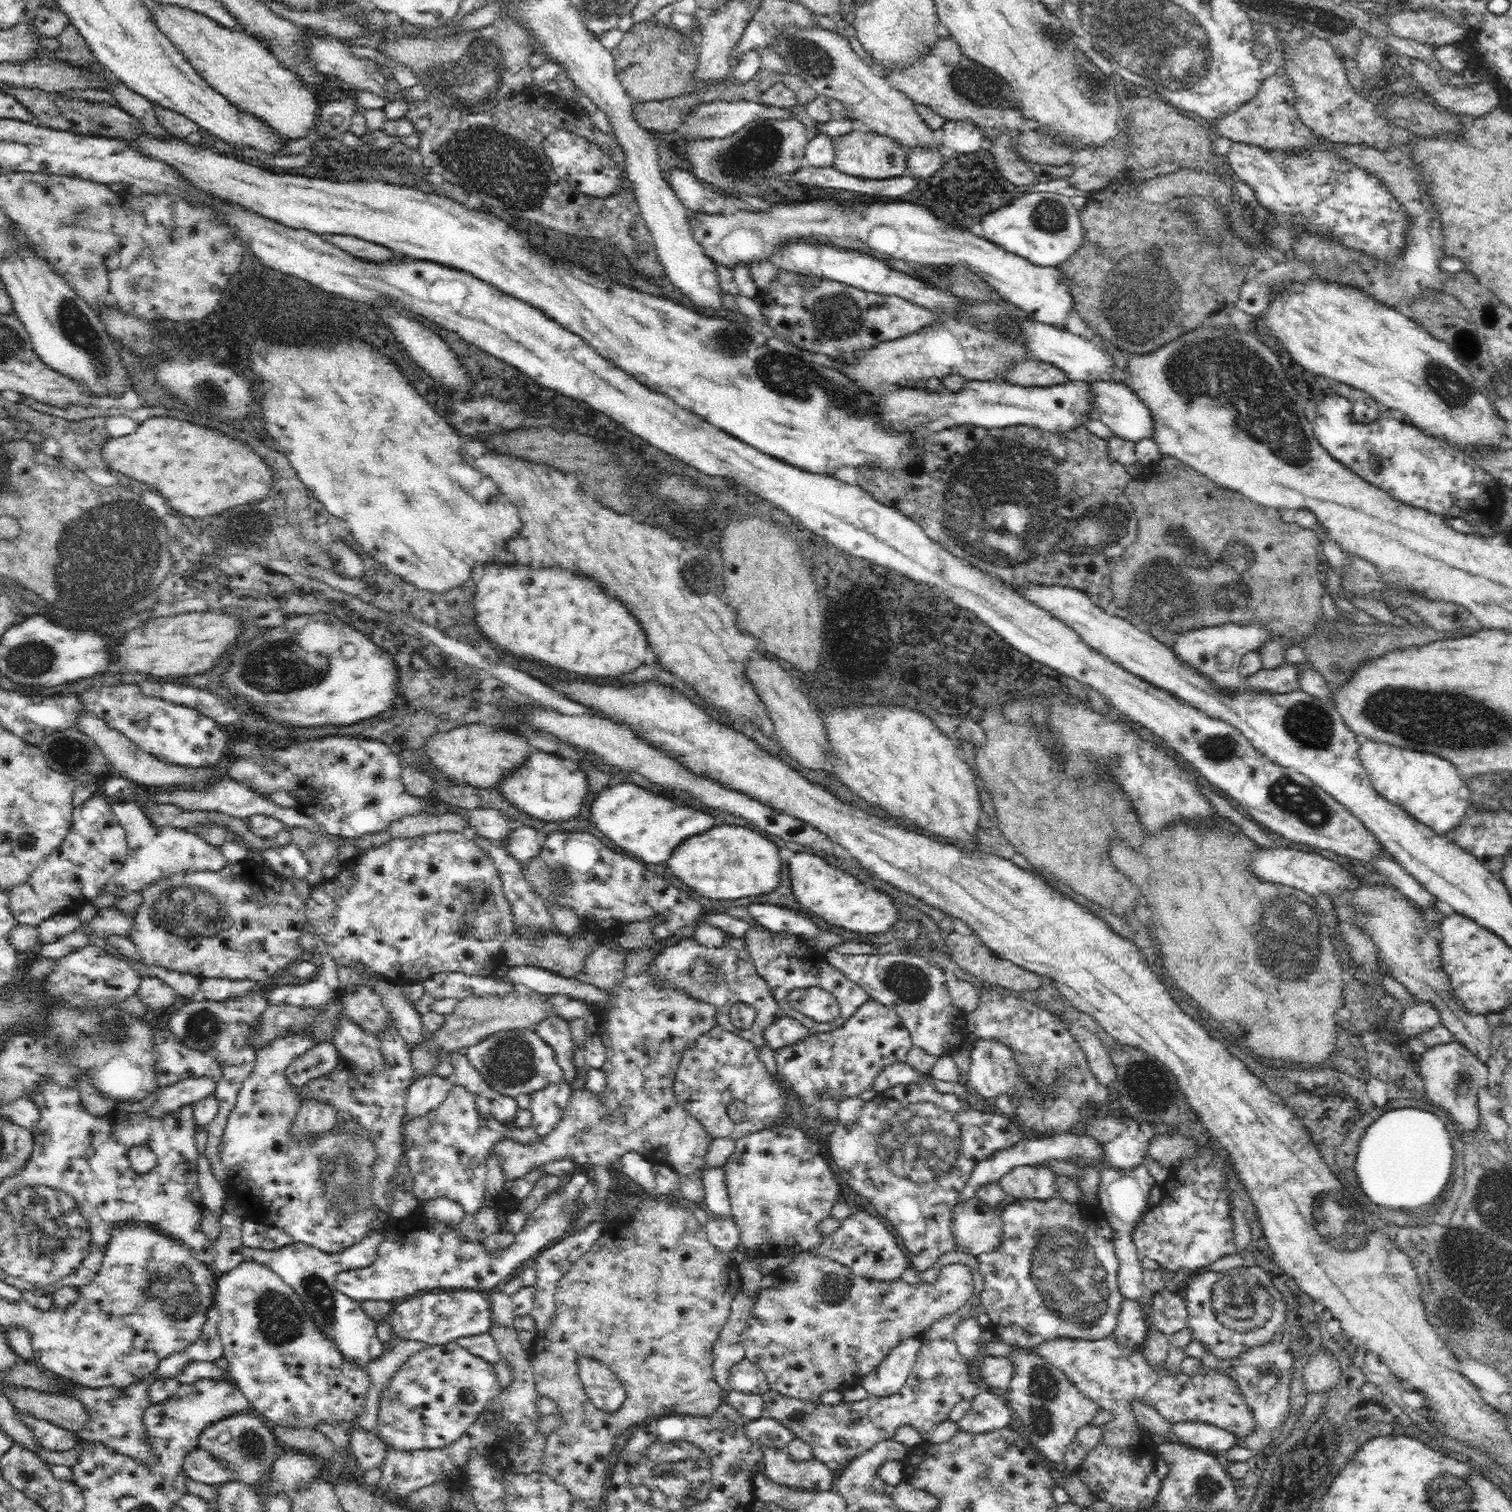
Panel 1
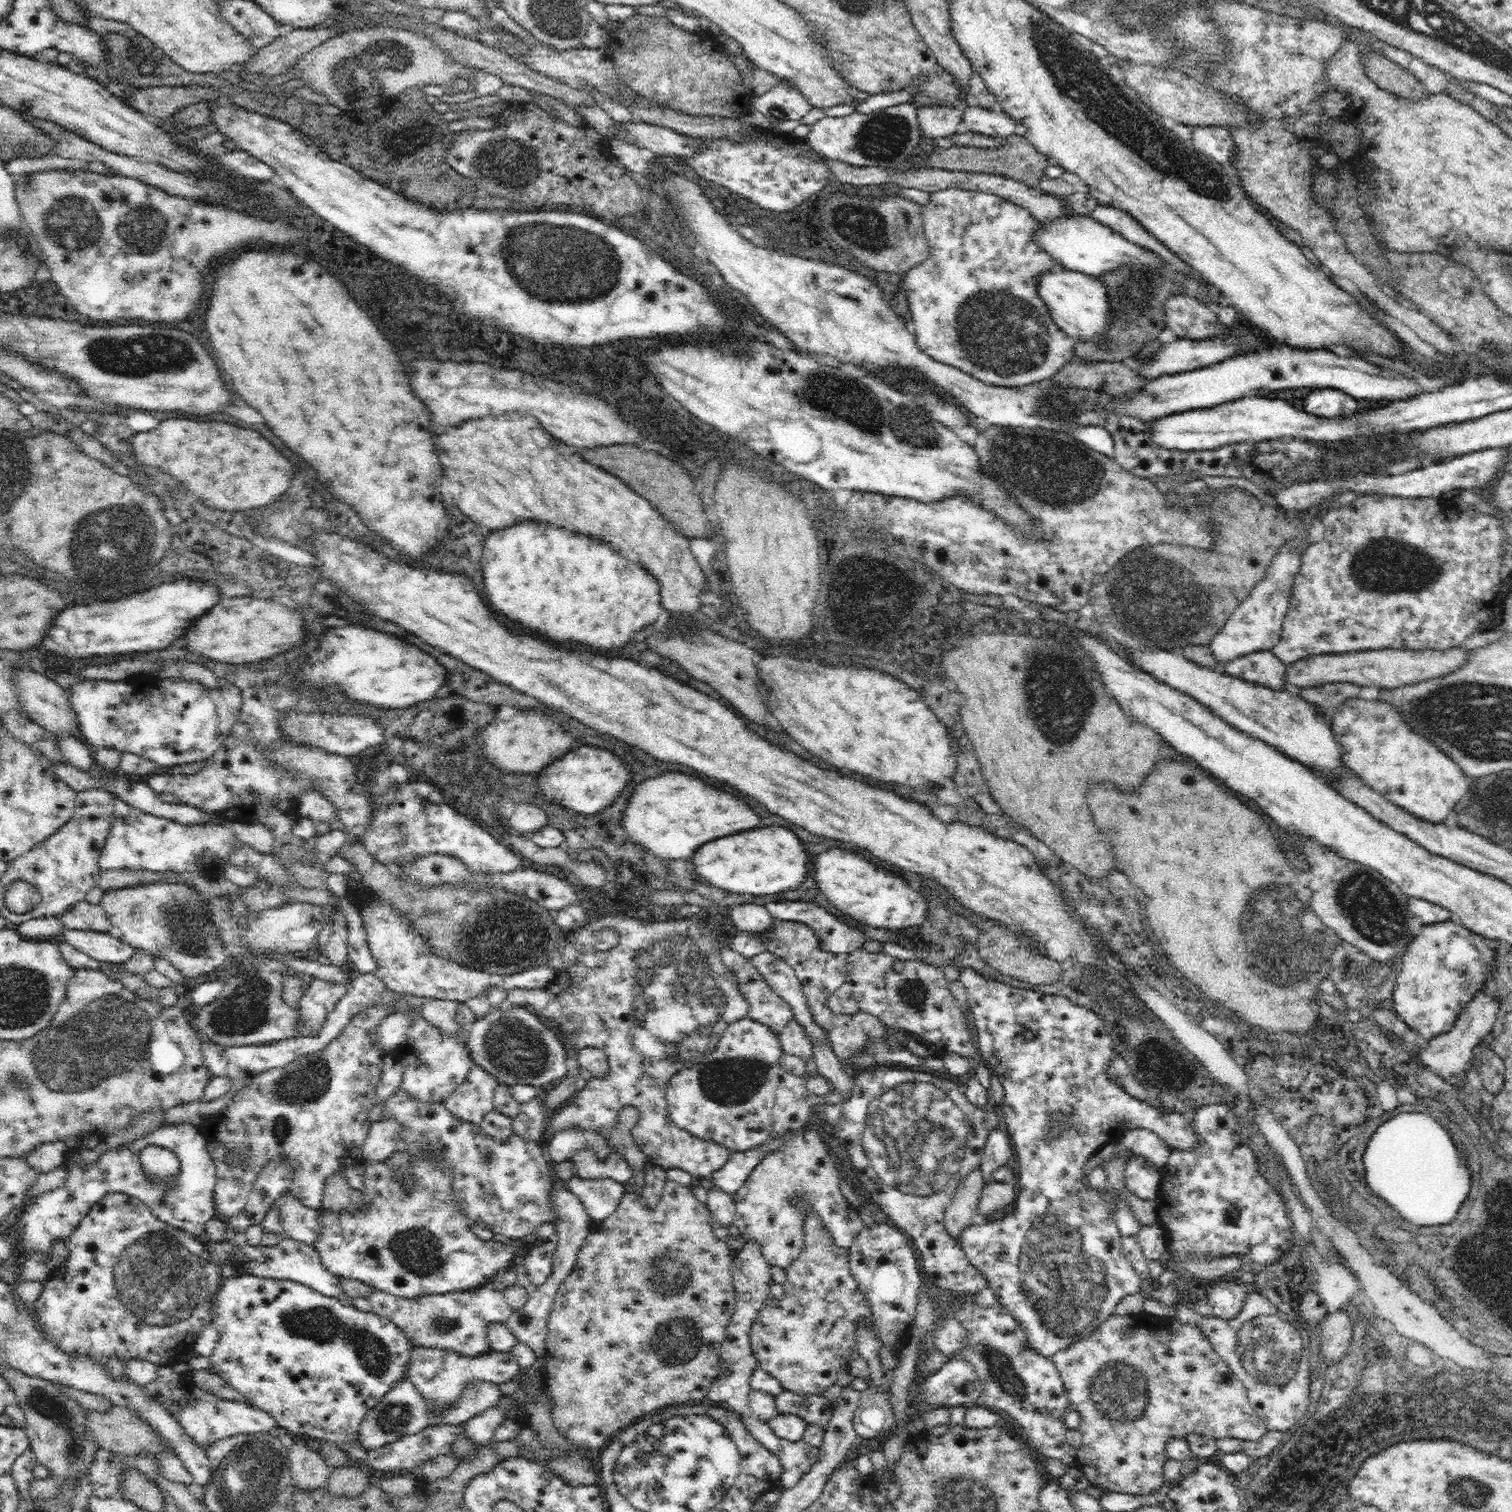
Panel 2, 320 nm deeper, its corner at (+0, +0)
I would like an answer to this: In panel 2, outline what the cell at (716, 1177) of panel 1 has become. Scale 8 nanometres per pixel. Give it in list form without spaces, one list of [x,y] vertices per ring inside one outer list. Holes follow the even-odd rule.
[[[775,1140],[759,1144],[750,1150],[731,1153],[724,1166],[712,1173],[714,1188],[731,1195],[734,1194],[744,1184],[753,1166],[756,1166],[757,1159],[765,1151],[772,1150],[774,1143]]]

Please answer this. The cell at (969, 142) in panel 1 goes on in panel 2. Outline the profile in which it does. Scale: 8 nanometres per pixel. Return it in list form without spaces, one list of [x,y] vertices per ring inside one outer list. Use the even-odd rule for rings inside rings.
[[[976,104],[967,106],[960,117],[967,130],[1000,140],[1012,135],[1016,125],[1006,113],[996,108],[985,109]]]

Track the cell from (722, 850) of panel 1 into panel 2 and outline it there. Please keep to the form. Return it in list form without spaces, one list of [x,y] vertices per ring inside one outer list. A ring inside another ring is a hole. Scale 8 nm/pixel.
[[[752,828],[752,830],[740,830],[734,834],[728,834],[724,838],[716,838],[712,842],[702,844],[696,854],[692,856],[692,866],[694,870],[710,884],[728,892],[736,894],[776,894],[780,890],[794,890],[804,882],[806,876],[806,854],[800,850],[800,842],[796,834],[784,830],[784,828]]]

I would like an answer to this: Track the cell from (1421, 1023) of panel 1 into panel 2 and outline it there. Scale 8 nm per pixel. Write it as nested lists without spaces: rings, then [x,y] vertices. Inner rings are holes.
[[[1453,916],[1442,922],[1432,922],[1423,925],[1421,933],[1412,940],[1407,951],[1400,956],[1400,974],[1396,981],[1396,990],[1393,994],[1393,1009],[1395,1013],[1414,1032],[1418,1032],[1426,1041],[1432,1040],[1439,1034],[1452,1030],[1459,1020],[1460,1013],[1478,995],[1486,994],[1495,977],[1497,950],[1494,944],[1476,931],[1464,926]]]

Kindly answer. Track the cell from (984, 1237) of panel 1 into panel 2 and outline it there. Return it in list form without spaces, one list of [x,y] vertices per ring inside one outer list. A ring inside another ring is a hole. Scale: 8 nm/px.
[[[979,1171],[964,1179],[956,1189],[945,1212],[945,1226],[952,1236],[960,1237],[965,1228],[983,1221],[979,1204],[985,1180]]]

